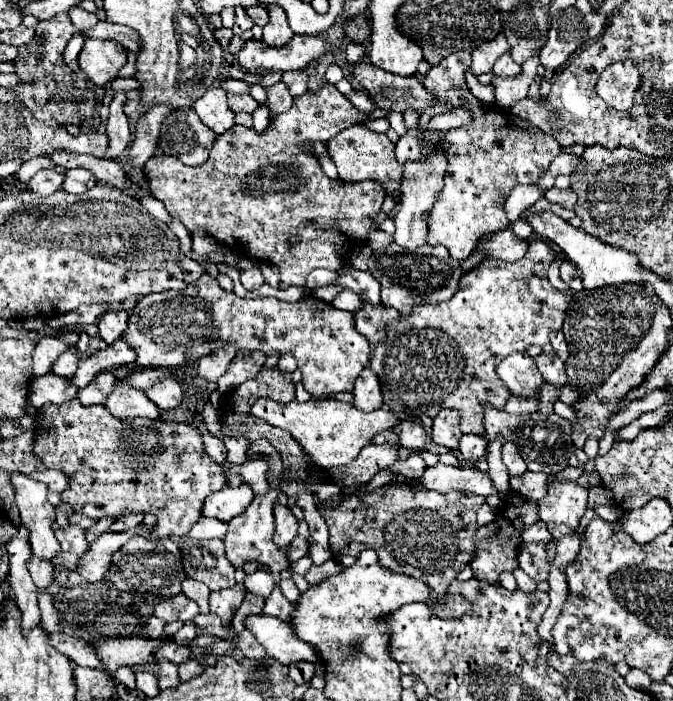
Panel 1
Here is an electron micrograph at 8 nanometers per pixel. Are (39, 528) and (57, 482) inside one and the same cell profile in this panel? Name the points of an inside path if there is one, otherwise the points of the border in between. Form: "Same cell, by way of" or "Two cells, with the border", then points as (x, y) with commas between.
Two cells, with the border (30, 476), (32, 479), (41, 481), (48, 486), (48, 499), (56, 507)

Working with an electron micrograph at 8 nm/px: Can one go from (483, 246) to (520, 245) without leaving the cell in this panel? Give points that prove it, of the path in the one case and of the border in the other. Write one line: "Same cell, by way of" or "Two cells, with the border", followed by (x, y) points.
Same cell, by way of (499, 251)

